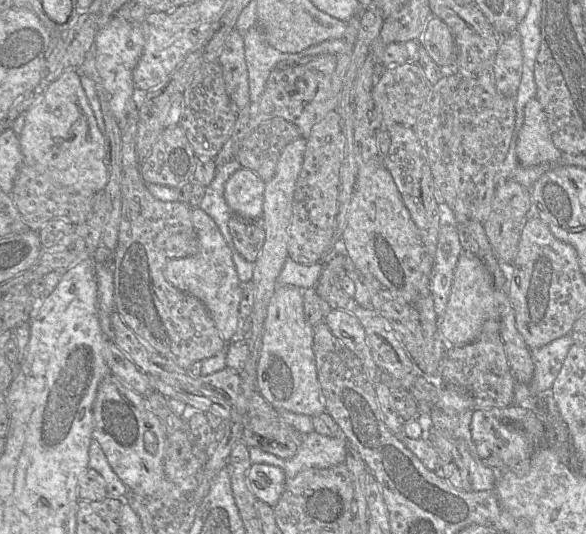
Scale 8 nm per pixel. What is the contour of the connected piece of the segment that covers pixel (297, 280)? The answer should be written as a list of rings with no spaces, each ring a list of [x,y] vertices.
[[[287,257],[276,282],[278,286],[295,286],[300,289],[315,288],[316,283],[324,268],[324,263],[319,261],[313,264],[299,264]]]

